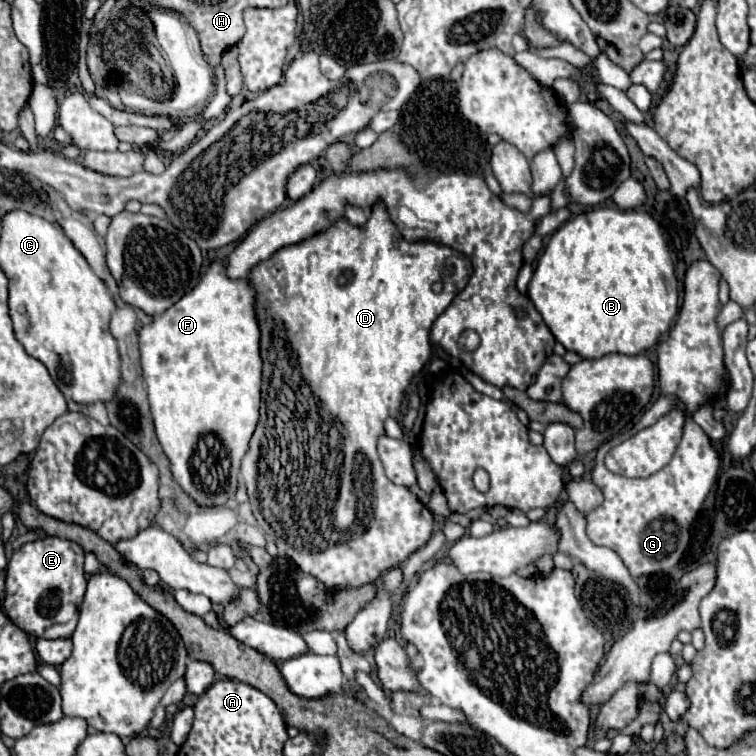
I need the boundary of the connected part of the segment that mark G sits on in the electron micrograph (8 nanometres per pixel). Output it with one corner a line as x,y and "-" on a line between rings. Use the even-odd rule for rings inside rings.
690,418
686,420
684,436
674,458
666,468
658,470
650,478
626,478
610,472
604,466
604,456
614,444
616,438
602,444
596,452
592,482
602,488
604,502
586,516
588,538
596,546
614,550
634,578
672,570
682,560
690,544
691,526
699,516
712,484
717,480
720,456
706,432

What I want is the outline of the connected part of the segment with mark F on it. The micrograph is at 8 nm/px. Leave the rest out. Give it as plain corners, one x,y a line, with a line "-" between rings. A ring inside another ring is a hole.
212,262
206,274
200,278
198,286
184,294
174,306
170,306
164,314
154,316
154,320
140,330
140,356
142,356
142,372
144,372
144,382
148,388
148,400
150,400
150,410
154,416
154,426
156,426
156,436
164,448
164,454
172,462
172,474
174,480
202,506
218,506
224,504
236,490
238,486
238,470
240,470
240,460
248,450
250,436
256,428
258,422
258,408
260,408
260,384
262,384
262,356
260,356
260,330
258,330
258,320
254,314
254,288
250,286
248,280
230,280
226,276
226,264
224,262

